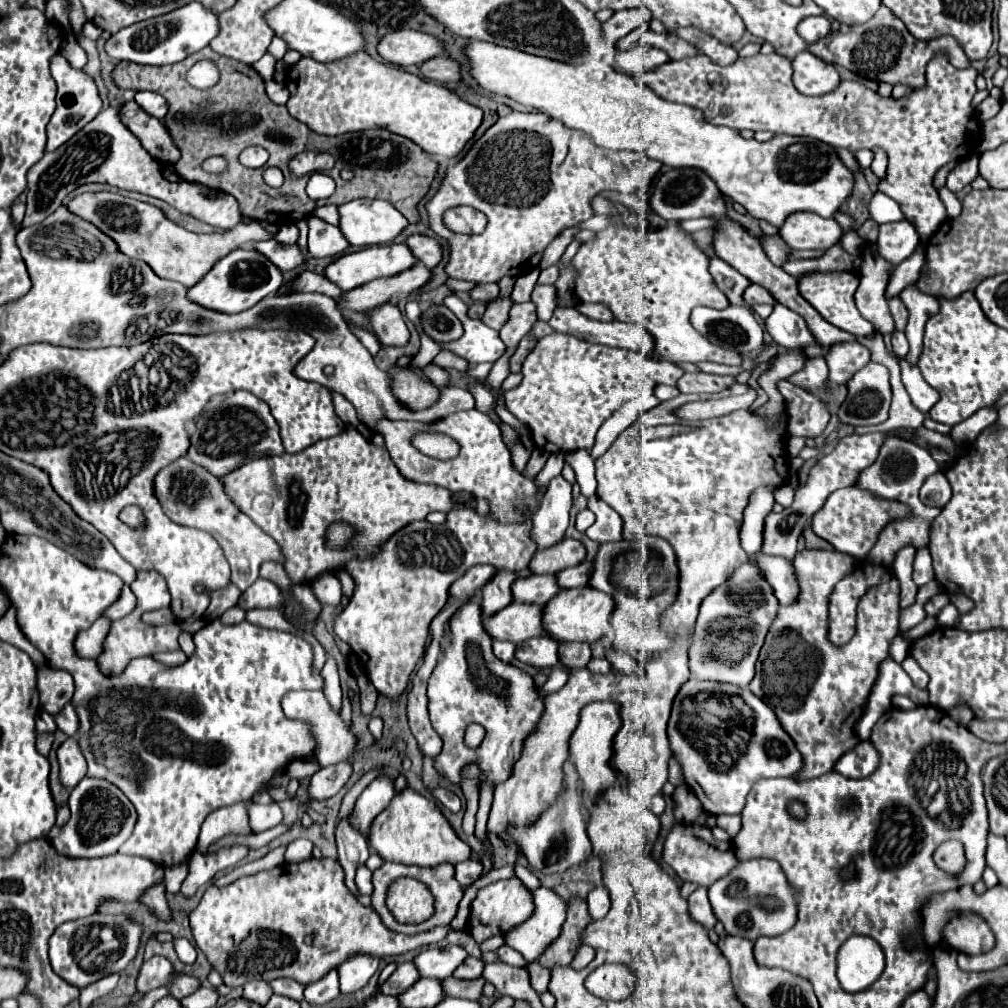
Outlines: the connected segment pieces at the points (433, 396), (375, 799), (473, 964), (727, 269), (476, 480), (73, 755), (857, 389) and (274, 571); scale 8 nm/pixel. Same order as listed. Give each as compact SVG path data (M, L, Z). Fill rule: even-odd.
M391 366L387 370L391 378L393 396L401 402L401 406L409 410L427 410L439 398L439 388L427 380L423 380L411 366Z
M379 776L373 780L367 790L357 798L351 822L357 826L365 836L371 826L371 820L389 806L391 798L395 796L395 780L389 776Z
M467 956L465 962L461 966L457 966L457 970L453 972L455 978L461 978L461 980L475 980L481 976L483 972L483 960L477 960L473 956Z
M717 256L711 258L711 262L709 262L709 272L711 272L715 284L721 288L721 292L727 294L727 300L729 300L731 304L743 304L743 306L747 306L747 304L743 302L741 294L743 294L743 290L745 290L751 282L749 282L743 274L739 274L735 268L731 268L727 262L723 262L723 260L717 258Z
M473 408L467 412L459 412L459 414L451 414L439 422L433 424L421 424L421 422L389 422L383 420L379 422L379 430L385 438L385 448L389 450L393 462L397 464L399 472L413 480L413 482L425 482L425 484L437 484L443 488L449 488L451 492L457 490L465 490L471 492L475 498L483 496L489 500L491 512L499 522L513 522L513 520L521 520L521 516L517 514L517 506L525 504L525 506L535 506L537 504L537 496L535 496L535 482L527 480L525 476L521 476L513 464L511 464L511 454L505 448L503 440L501 440L501 430L499 426L481 410ZM411 430L441 430L447 436L451 436L453 440L457 440L461 444L461 452L457 458L453 460L435 460L429 458L425 454L421 454L413 444L413 432Z
M67 738L59 748L57 748L57 758L61 764L61 784L69 790L77 786L77 782L87 774L87 762L77 746L75 738Z
M869 362L847 384L847 398L839 408L841 424L873 426L887 420L891 402L889 370L883 364Z
M263 562L261 564L261 578L267 578L267 580L275 582L279 588L289 588L291 586L291 580L287 578L283 566L277 564L277 562Z

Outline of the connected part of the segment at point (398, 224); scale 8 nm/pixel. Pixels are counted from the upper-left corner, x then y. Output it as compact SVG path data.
M351 200L339 206L339 230L351 246L387 244L407 224L387 200Z

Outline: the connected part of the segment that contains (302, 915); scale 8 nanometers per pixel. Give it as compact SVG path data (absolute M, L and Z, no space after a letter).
M309 858L299 864L285 862L273 870L239 878L223 888L209 886L199 906L189 914L189 920L197 946L207 956L209 964L223 976L223 984L229 988L245 986L245 982L251 980L271 982L275 978L293 978L307 986L325 976L331 968L343 964L355 952L373 954L377 958L403 954L433 942L441 942L449 932L447 926L435 926L429 932L407 936L385 928L381 918L373 914L371 908L359 904L357 898L347 890L341 864L331 858Z

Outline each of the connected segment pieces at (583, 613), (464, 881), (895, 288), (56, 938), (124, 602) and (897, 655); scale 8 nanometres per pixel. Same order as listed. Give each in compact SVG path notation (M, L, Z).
M589 586L561 590L559 594L553 596L553 600L545 604L545 610L541 614L541 626L545 634L557 642L581 642L589 644L590 648L592 642L605 636L611 610L613 610L613 598L605 592L593 590Z
M465 860L465 862L461 862L461 864L455 866L455 880L463 888L467 888L467 886L471 886L481 876L481 872L483 872L481 862L477 862L477 860Z
M919 244L915 248L915 252L907 260L903 260L903 264L899 264L893 270L893 276L891 276L889 284L887 284L887 298L899 294L907 284L913 284L919 278L919 272L921 272L923 262L925 262L925 250Z
M73 920L73 922L65 922L61 924L51 940L49 940L49 960L51 960L51 966L53 970L63 978L67 980L69 984L77 986L77 988L85 988L89 986L91 982L99 980L105 976L103 970L95 970L95 972L85 972L79 962L75 960L75 954L73 954L73 946L75 946L75 938L77 934L89 926L89 920Z
M123 586L119 600L117 600L113 606L109 606L109 608L107 608L107 612L105 612L103 616L111 618L111 620L125 618L127 614L131 614L131 612L135 610L135 606L137 606L137 602L135 602L135 600L137 600L137 598L135 598L135 594L131 592L131 588L129 588L129 586Z
M897 634L889 646L889 658L893 658L895 662L903 662L907 654L909 654L909 642L901 634Z

